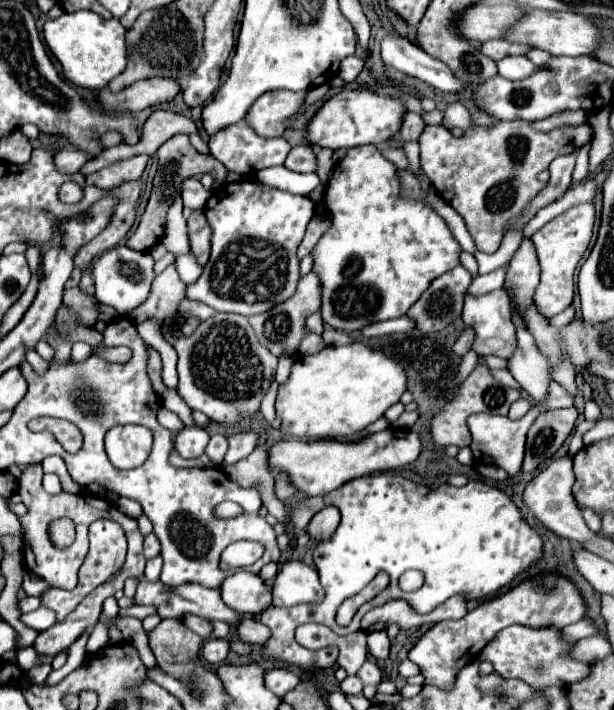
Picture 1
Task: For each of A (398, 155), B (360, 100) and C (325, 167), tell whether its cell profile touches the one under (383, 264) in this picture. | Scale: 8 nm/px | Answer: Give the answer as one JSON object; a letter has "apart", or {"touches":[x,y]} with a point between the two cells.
{"A":{"touches":[387,158]},"B":{"touches":[364,144]},"C":{"touches":[331,175]}}

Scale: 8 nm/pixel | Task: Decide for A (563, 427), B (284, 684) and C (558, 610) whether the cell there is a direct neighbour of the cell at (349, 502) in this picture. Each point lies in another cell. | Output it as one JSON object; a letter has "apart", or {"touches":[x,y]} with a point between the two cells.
{"A":"apart","B":{"touches":[284,666]},"C":{"touches":[494,595]}}

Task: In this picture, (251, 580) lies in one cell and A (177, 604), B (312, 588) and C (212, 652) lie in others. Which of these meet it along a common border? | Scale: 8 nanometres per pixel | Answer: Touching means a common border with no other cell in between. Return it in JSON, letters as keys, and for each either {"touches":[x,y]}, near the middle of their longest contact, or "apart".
{"A":{"touches":[227,604]},"B":{"touches":[270,594]},"C":"apart"}

